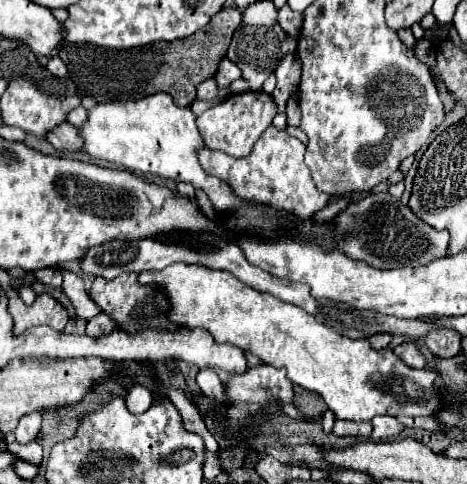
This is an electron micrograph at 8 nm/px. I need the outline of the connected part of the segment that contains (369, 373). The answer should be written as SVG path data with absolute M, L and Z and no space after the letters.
M172 264L164 268L162 272L140 272L138 274L140 282L150 282L158 284L164 288L164 292L170 296L172 310L170 318L176 324L182 324L190 330L194 328L204 328L212 334L214 342L218 344L234 344L244 352L250 352L258 356L262 362L274 366L274 368L286 368L288 378L294 384L300 384L306 390L318 392L326 406L336 414L340 420L352 420L352 422L368 422L374 416L430 416L438 410L440 400L436 394L434 378L436 372L422 368L422 370L412 370L402 360L390 350L374 350L368 340L352 340L348 336L342 336L328 326L320 324L304 312L300 306L282 302L280 298L268 294L268 292L258 292L250 286L246 286L242 280L238 280L234 274L226 270L212 270L200 264Z

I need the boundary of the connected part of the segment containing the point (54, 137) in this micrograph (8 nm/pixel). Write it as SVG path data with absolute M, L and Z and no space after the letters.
M70 122L66 124L60 124L58 128L54 128L54 134L48 136L48 142L60 150L60 152L68 152L68 154L76 154L76 152L82 152L82 136L78 132L76 126L72 126Z

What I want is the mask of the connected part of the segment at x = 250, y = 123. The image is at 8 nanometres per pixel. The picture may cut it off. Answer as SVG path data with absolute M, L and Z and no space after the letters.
M248 90L248 92L226 96L220 104L208 108L202 116L198 116L196 124L198 124L198 130L200 130L208 148L220 150L220 152L230 154L234 158L246 158L252 152L254 142L272 124L272 118L276 114L278 114L276 102L270 94Z

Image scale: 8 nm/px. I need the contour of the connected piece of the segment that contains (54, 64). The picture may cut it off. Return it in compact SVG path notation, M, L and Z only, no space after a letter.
M52 56L46 68L48 68L56 78L62 78L62 76L68 74L68 68L66 68L66 64L60 60L60 56Z

